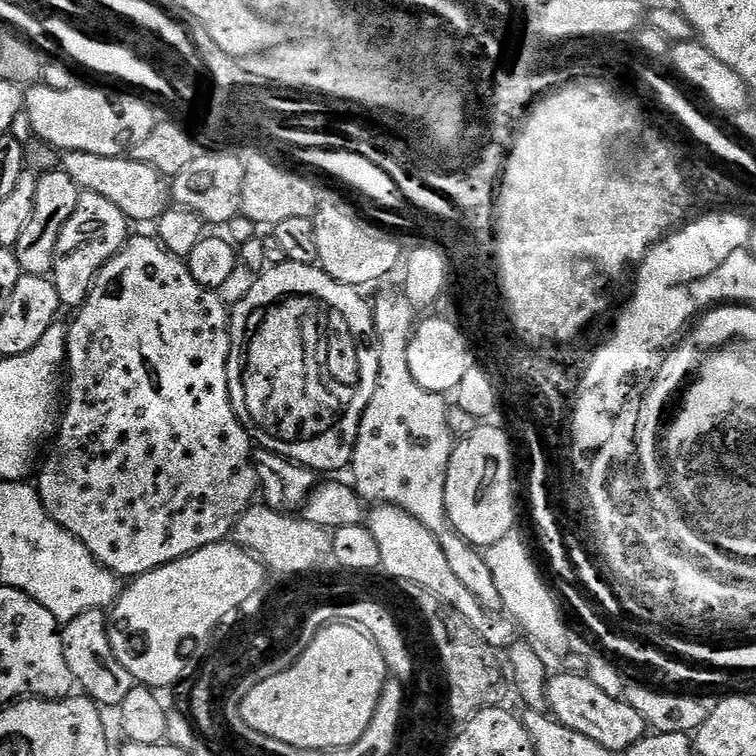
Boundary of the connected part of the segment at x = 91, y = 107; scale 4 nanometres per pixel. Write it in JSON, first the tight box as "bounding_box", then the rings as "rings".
{"bounding_box":[22,82,158,156],"rings":[[[36,82],[22,96],[22,112],[32,123],[37,141],[51,144],[64,152],[85,152],[103,156],[123,156],[131,153],[154,130],[158,115],[144,100],[136,96],[115,96],[100,88],[75,86],[66,90],[50,89]]]}

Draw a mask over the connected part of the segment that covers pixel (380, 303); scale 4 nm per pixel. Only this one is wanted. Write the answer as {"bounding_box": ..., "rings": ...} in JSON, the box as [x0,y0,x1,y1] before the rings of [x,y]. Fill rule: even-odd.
{"bounding_box":[350,290,504,612],"rings":[[[396,290],[396,292],[377,294],[372,304],[372,317],[380,350],[380,377],[374,386],[374,394],[362,414],[362,422],[358,426],[356,449],[350,465],[354,487],[365,501],[393,504],[395,508],[401,508],[403,512],[409,512],[411,516],[418,518],[438,538],[446,558],[450,561],[450,567],[454,570],[454,575],[464,583],[466,590],[474,593],[487,612],[500,612],[504,607],[502,594],[498,594],[494,574],[490,574],[487,555],[461,538],[453,530],[446,514],[446,470],[454,447],[454,437],[452,431],[448,429],[450,404],[449,401],[444,401],[447,399],[441,393],[422,390],[422,386],[414,382],[414,374],[410,374],[408,343],[413,338],[418,323],[418,313],[410,306],[410,301],[404,296],[403,291]]]}

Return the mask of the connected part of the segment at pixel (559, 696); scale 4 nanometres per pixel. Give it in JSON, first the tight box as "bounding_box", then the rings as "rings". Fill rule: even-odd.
{"bounding_box":[547,672,649,754],"rings":[[[564,672],[561,676],[553,675],[548,682],[547,711],[562,726],[570,730],[578,730],[578,734],[586,734],[586,738],[594,738],[598,746],[606,746],[613,754],[627,753],[642,737],[649,735],[648,723],[630,706],[627,700],[616,699],[600,690],[587,675],[576,672]]]}

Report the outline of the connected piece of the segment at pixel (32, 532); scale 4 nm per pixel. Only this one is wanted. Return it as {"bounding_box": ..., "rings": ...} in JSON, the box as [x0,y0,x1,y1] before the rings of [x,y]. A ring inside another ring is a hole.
{"bounding_box":[11,482,122,622],"rings":[[[16,482],[12,488],[12,580],[11,587],[34,598],[54,618],[67,622],[95,608],[111,609],[122,591],[121,577],[96,560],[74,534],[70,534],[44,508],[39,491],[31,483]]]}

